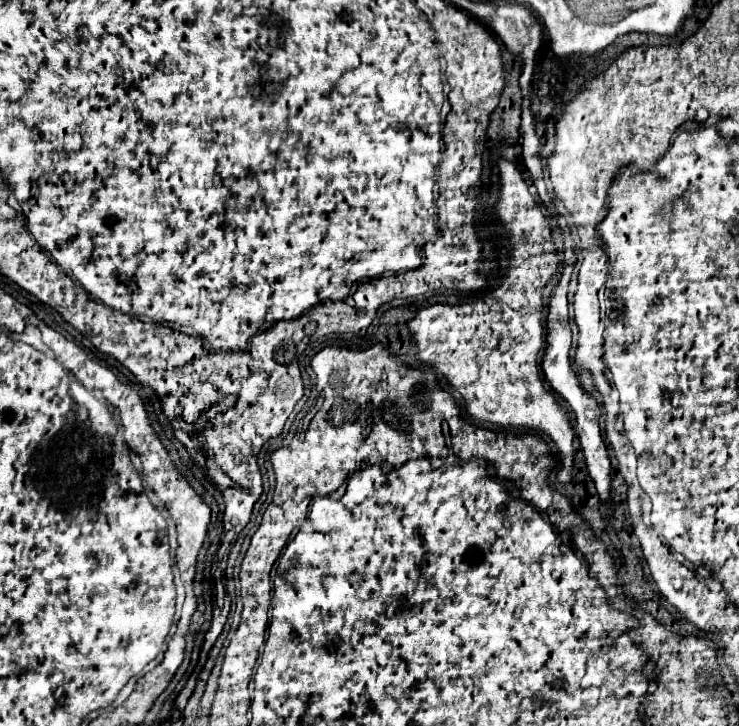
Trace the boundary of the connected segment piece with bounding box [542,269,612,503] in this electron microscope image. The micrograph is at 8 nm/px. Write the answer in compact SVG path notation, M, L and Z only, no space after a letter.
M572 269L562 271L560 283L558 283L558 287L554 289L554 293L550 297L549 314L546 320L548 349L546 349L546 355L544 355L544 361L542 361L542 369L544 369L544 375L546 375L548 383L550 383L550 387L560 395L560 399L564 399L570 405L570 409L574 413L574 419L576 419L574 431L576 431L576 435L580 439L584 459L586 459L586 465L588 465L588 473L590 473L592 481L596 483L598 497L604 499L604 503L610 503L610 495L612 495L612 477L610 477L610 473L612 473L612 467L610 467L608 451L606 451L606 445L602 441L602 433L600 433L600 423L598 423L600 409L598 409L598 403L584 391L576 373L570 367L572 333L570 325L568 325L568 301L566 301L570 273L572 273Z

